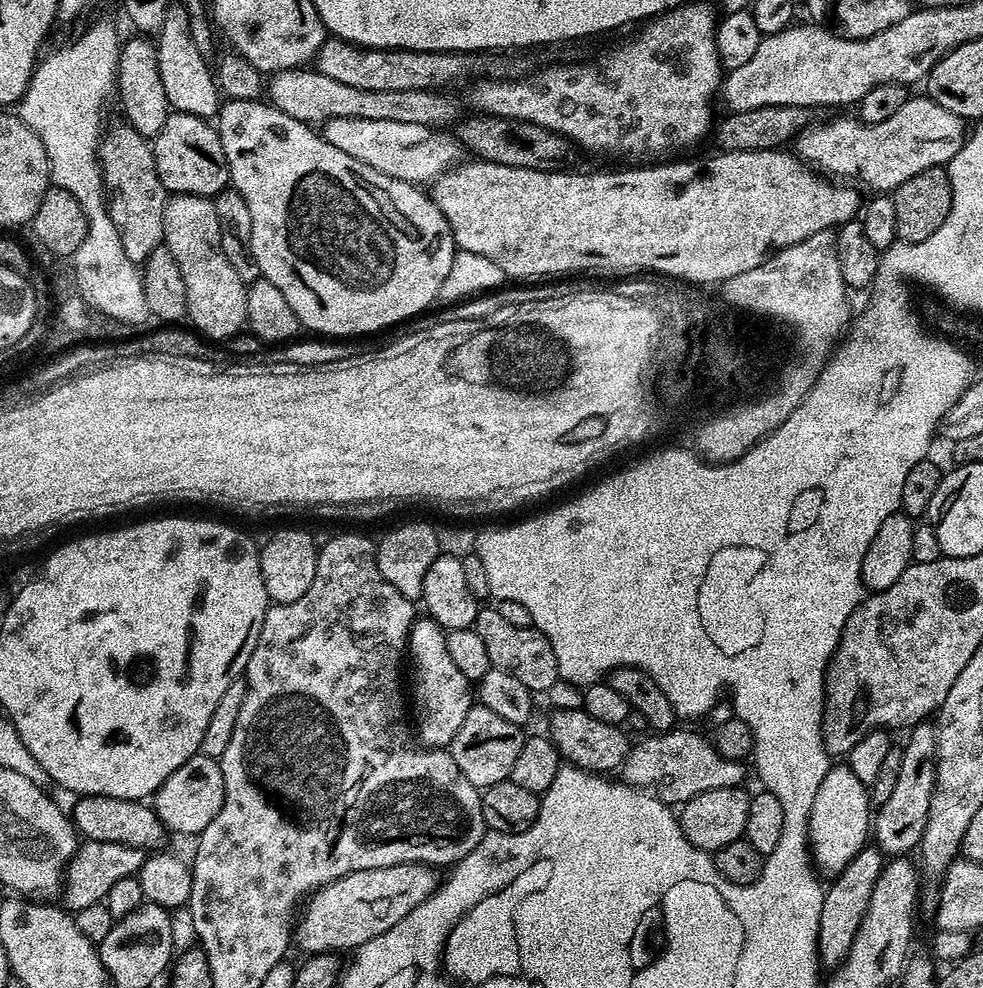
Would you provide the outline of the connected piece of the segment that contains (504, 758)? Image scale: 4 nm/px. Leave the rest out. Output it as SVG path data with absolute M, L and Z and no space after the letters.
M477 703L472 707L450 745L454 762L458 762L458 770L466 774L466 782L483 790L509 779L514 770L514 761L526 739L525 733L520 732L523 732L521 725L506 722L506 718L494 714L494 710L486 710L484 704Z

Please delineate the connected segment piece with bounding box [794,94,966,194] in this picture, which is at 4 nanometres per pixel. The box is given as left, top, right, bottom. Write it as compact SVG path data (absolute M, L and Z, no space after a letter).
M920 94L913 95L896 113L890 114L886 122L865 124L863 120L853 118L813 123L796 137L794 152L817 173L827 174L840 182L865 184L876 194L891 194L906 182L906 178L914 178L914 174L922 174L927 168L950 163L954 154L962 150L966 139L964 128L966 122L961 116L950 114L946 106L938 106L938 102L928 95Z

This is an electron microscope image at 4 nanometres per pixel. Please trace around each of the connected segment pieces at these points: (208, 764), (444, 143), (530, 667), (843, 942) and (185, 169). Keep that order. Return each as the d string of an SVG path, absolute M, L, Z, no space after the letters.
M197 754L162 782L154 797L154 807L169 833L181 832L184 836L196 838L206 830L206 826L210 826L210 822L214 822L218 810L222 810L223 801L224 779L219 759Z
M330 118L322 125L322 135L330 146L338 146L350 154L350 158L358 158L358 162L366 162L366 166L374 166L374 170L382 170L382 174L390 174L390 178L405 180L417 186L428 186L449 172L465 159L466 150L455 135L444 130L418 126L414 122L374 122L374 118Z
M481 607L477 611L474 627L478 638L482 638L482 643L486 645L486 654L490 654L492 667L498 670L506 670L506 674L518 678L518 682L522 682L522 686L526 686L534 694L547 694L550 686L558 683L560 675L558 674L558 658L554 658L554 649L550 647L550 642L546 638L546 634L539 632L535 626L530 628L526 626L514 626L509 620L502 618L502 614L498 614L496 607L484 607Z
M865 846L849 864L831 881L832 885L824 888L822 902L822 918L818 920L818 950L820 963L825 969L835 970L850 954L850 946L854 942L854 934L858 934L858 926L870 906L870 896L874 894L874 882L878 882L878 874L884 868L886 857L879 848Z
M172 112L169 113L169 116L166 120L166 125L162 126L162 130L159 134L153 137L152 145L153 152L155 154L155 166L158 168L158 176L160 177L164 189L166 192L173 195L180 195L182 193L190 193L192 196L206 196L212 198L215 194L227 189L229 185L228 179L228 163L225 161L225 152L222 150L221 138L219 131L212 125L212 127L208 126L209 121L205 117L190 115L190 114L182 114L181 112Z

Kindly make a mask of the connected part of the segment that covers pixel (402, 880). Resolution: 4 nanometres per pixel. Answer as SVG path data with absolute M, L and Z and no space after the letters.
M399 864L398 866L382 866L374 870L358 870L330 882L313 892L303 905L298 919L294 924L294 944L304 954L347 953L349 950L361 948L370 938L378 938L378 934L386 934L390 926L398 926L414 906L422 906L442 883L442 876L431 864Z

